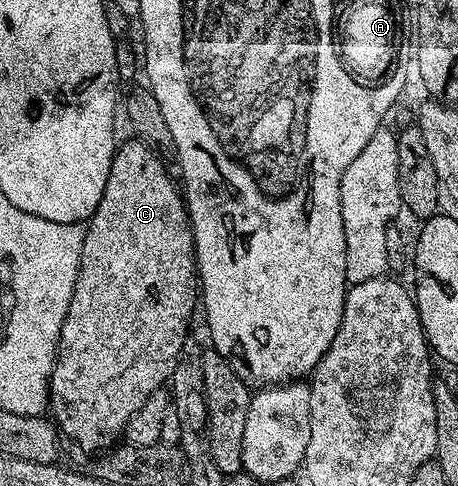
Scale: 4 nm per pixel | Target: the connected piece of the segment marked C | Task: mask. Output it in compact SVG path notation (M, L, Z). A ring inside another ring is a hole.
M129 138L125 144L123 141L117 147L112 159L110 178L106 182L102 202L98 202L98 210L86 221L78 278L74 282L74 294L70 298L68 313L62 322L60 351L56 354L56 365L52 368L52 381L48 383L51 419L57 429L67 439L69 436L84 452L102 451L103 453L111 449L124 436L124 428L130 422L130 418L134 418L134 414L142 410L142 402L146 402L146 398L150 398L154 390L165 387L171 381L176 360L184 351L184 345L189 339L188 323L192 320L192 311L195 308L197 311L198 308L198 269L196 267L196 244L192 241L192 221L188 218L188 206L177 181L176 184L172 181L171 174L164 169L164 164L160 160L163 159L142 141L135 138Z

